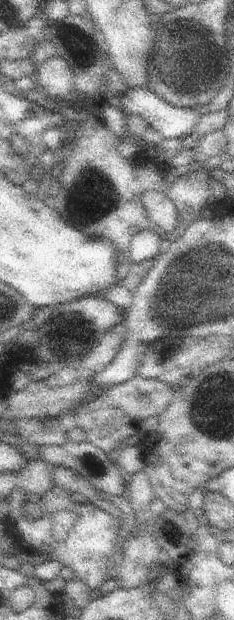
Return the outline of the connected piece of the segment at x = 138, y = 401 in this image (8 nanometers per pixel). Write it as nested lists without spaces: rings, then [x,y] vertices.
[[[136,374],[128,382],[110,388],[104,396],[80,406],[70,422],[74,422],[76,426],[82,428],[82,432],[88,436],[90,444],[98,446],[104,454],[108,454],[110,450],[122,448],[122,444],[130,436],[142,432],[138,426],[146,418],[162,416],[162,412],[166,412],[166,408],[170,406],[172,398],[174,398],[174,390],[166,382],[162,382],[158,378],[144,378],[144,376]]]

